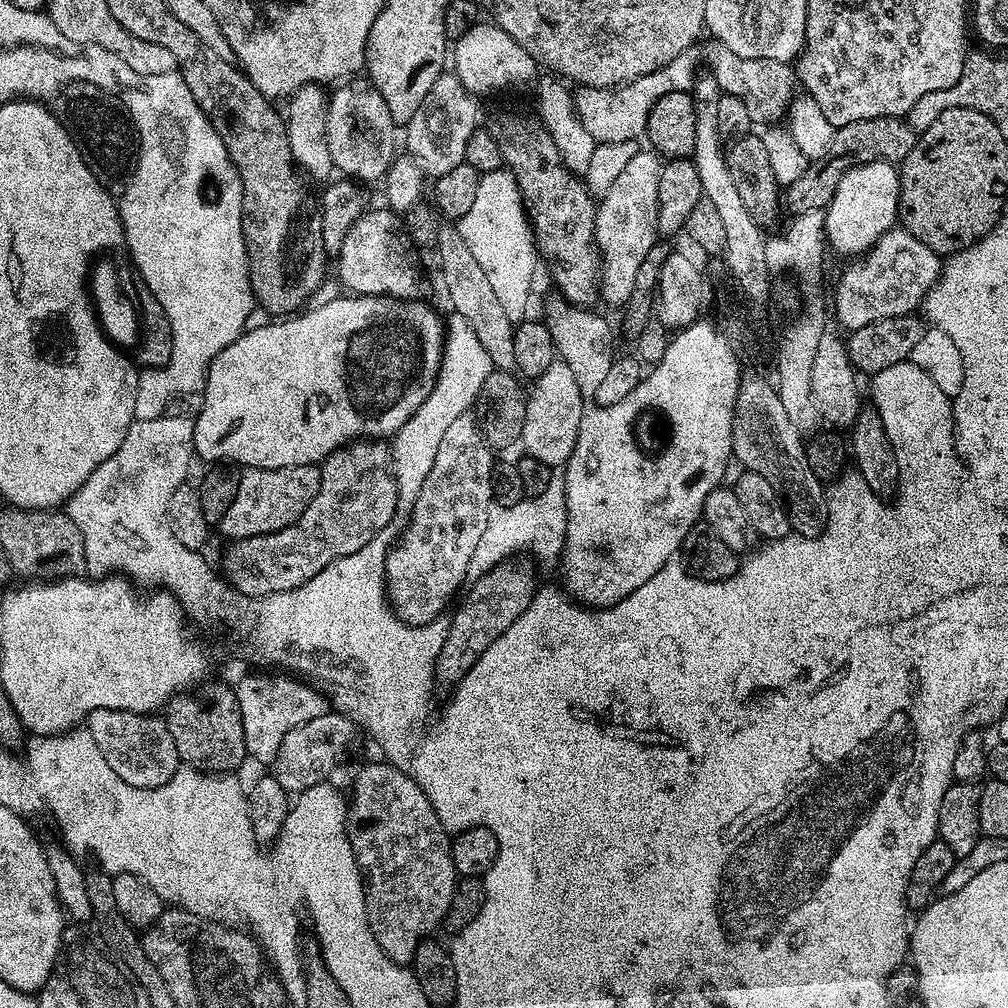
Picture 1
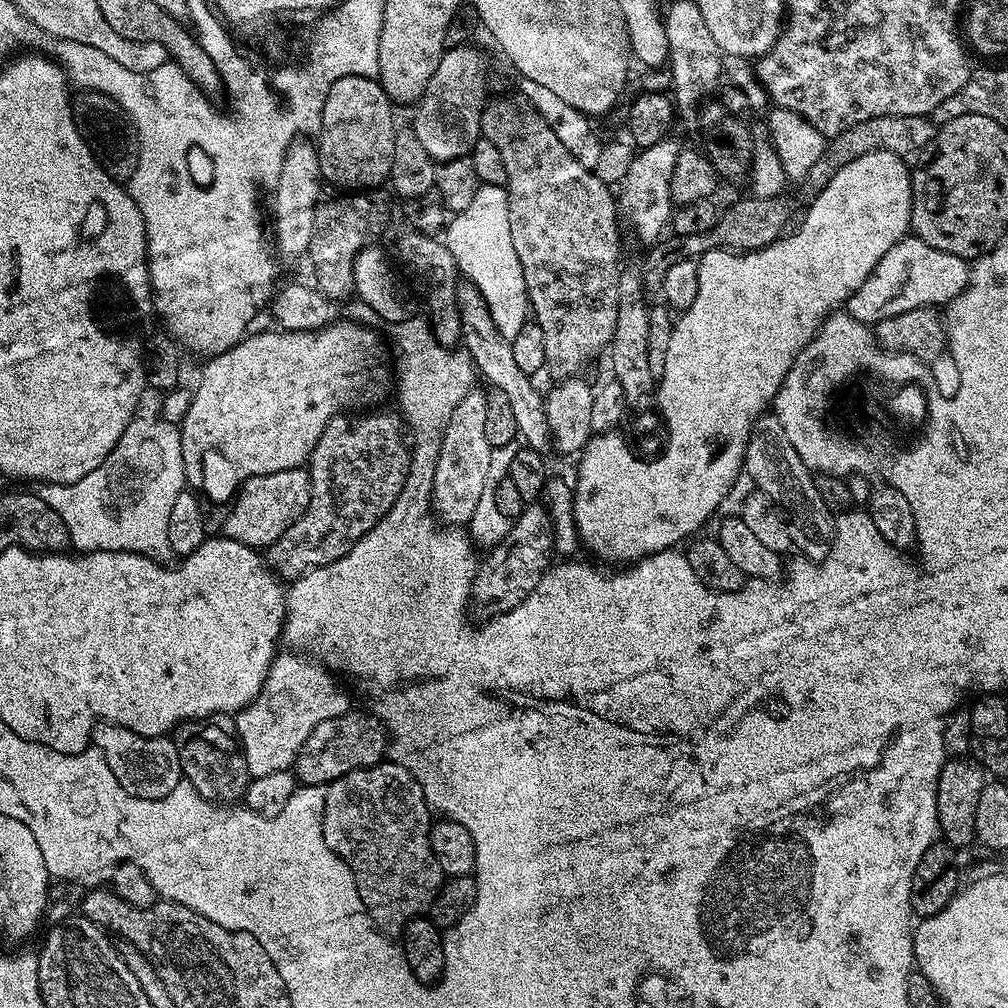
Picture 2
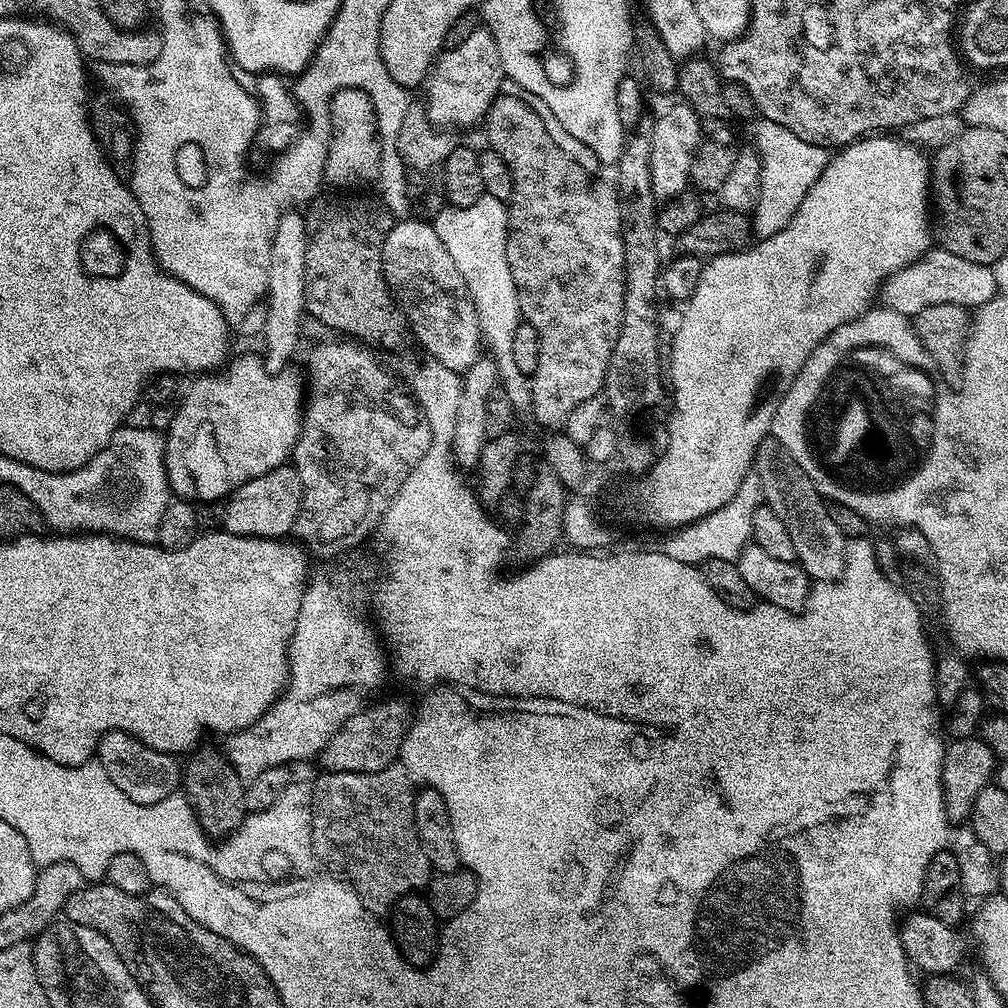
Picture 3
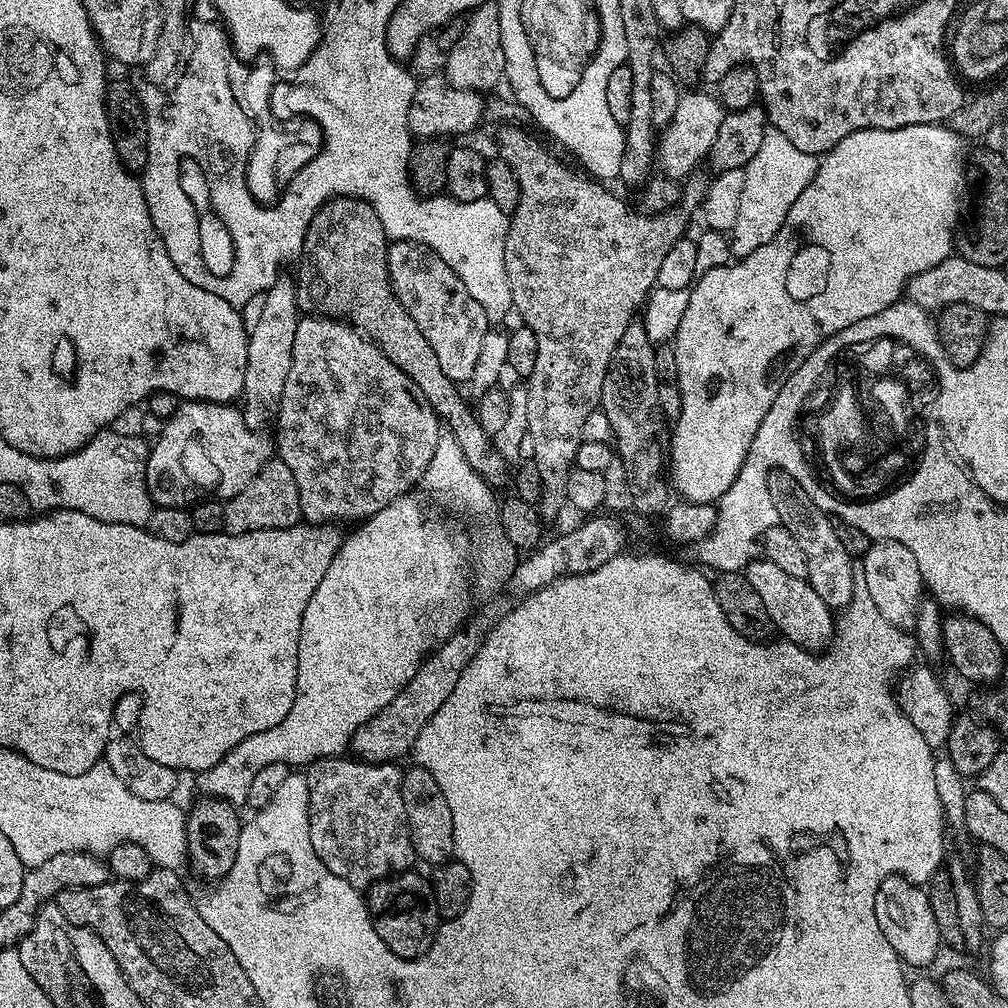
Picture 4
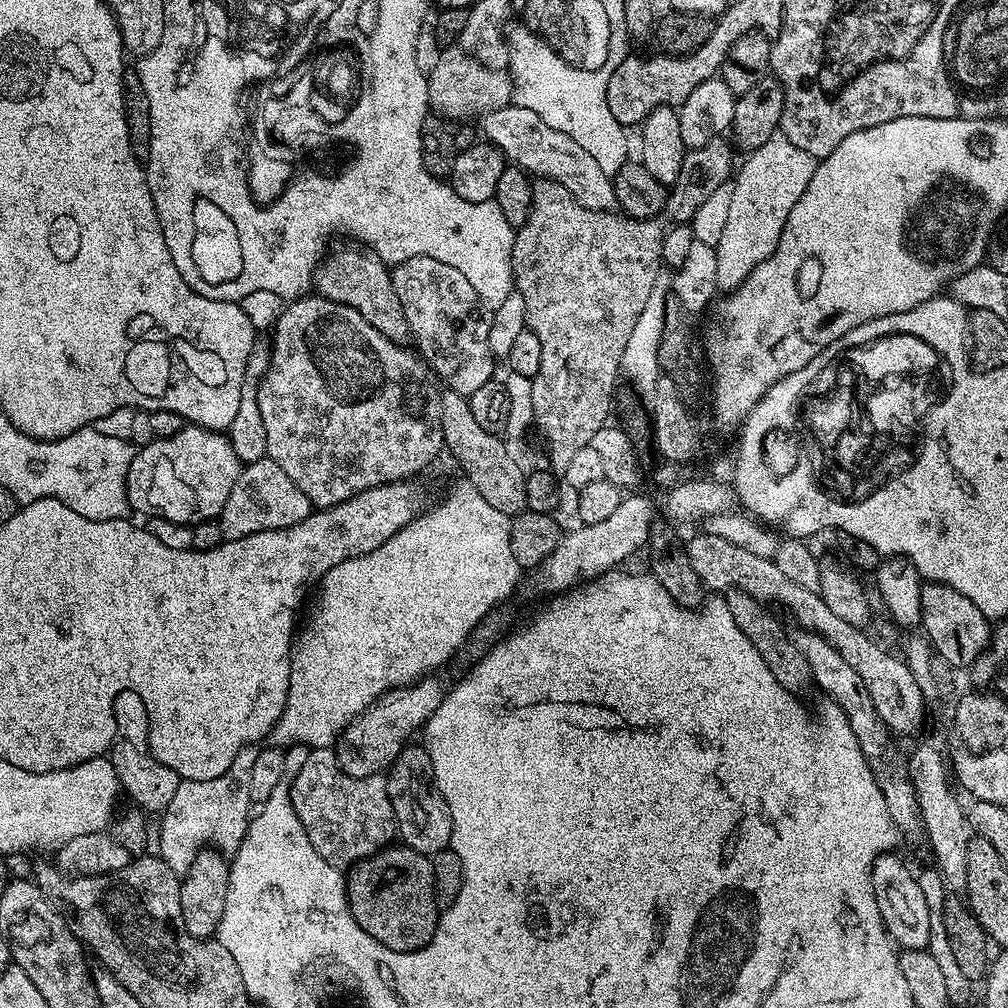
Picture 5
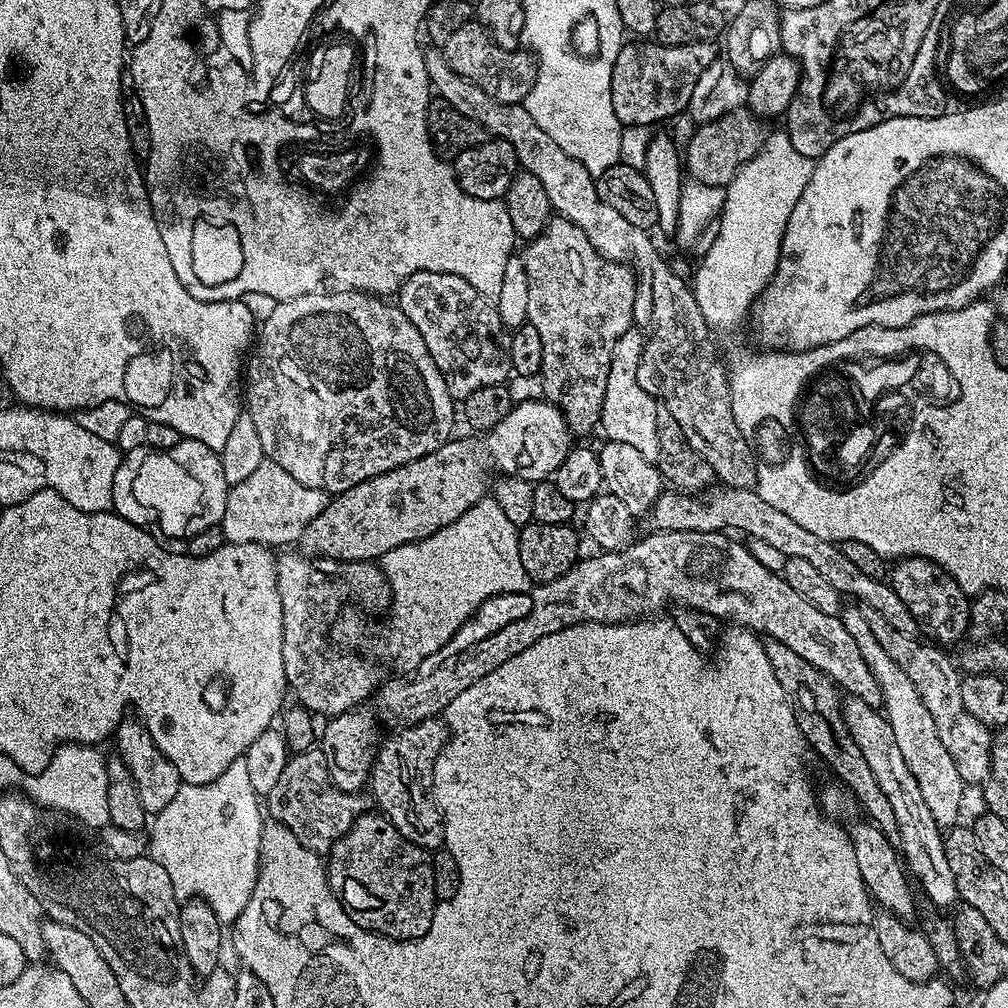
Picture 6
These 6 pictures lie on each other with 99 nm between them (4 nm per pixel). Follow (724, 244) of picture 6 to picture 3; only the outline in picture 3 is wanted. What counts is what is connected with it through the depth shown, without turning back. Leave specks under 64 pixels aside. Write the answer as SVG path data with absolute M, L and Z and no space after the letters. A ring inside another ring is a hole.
M760 118L752 126L752 140L756 143L753 144L754 151L760 155L760 191L750 212L750 228L759 239L765 240L778 234L778 230L794 218L794 210L798 210L802 198L806 198L806 190L818 182L818 174L822 174L828 164L830 152L822 146L802 142L798 134L790 134L786 126L776 122Z

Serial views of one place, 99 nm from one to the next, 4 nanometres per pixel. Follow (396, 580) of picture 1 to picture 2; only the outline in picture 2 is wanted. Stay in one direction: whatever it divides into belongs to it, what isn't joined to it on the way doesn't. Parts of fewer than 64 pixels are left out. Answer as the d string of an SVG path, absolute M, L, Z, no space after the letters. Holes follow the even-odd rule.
M473 386L466 398L458 402L454 414L450 414L450 422L446 422L442 450L438 454L438 466L434 470L432 510L448 526L471 525L478 498L482 498L482 494L490 488L488 475L492 472L494 449L486 438L487 401L485 389Z

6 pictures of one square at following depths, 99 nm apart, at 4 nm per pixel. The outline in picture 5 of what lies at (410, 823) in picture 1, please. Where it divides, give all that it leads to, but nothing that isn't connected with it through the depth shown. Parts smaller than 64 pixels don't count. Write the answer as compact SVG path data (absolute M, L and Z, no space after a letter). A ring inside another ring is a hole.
M313 748L307 753L304 765L295 772L290 780L288 798L294 806L294 814L298 822L306 830L314 850L326 858L335 868L341 870L354 866L360 860L373 856L383 848L389 847L397 839L398 829L396 827L396 815L392 799L388 793L388 782L383 775L367 776L366 778L354 778L340 769L336 761L336 754L332 748Z

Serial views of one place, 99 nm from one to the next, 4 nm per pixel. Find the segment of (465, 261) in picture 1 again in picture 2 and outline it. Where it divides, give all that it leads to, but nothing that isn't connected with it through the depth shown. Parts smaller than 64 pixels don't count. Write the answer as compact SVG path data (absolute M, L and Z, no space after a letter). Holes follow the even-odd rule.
M464 282L456 290L456 304L460 307L460 340L463 351L468 353L472 363L476 365L477 373L492 383L491 387L497 392L506 394L514 413L514 422L519 439L535 452L548 454L554 445L550 434L550 422L546 418L544 396L532 383L533 377L527 376L519 368L514 358L511 340L498 334L498 326L494 326L494 318L490 318L488 303L482 294L472 284Z

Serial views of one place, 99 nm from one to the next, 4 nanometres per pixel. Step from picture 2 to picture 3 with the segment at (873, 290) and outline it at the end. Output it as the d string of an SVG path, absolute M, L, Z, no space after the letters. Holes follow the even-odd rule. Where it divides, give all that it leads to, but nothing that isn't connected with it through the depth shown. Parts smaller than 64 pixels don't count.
M936 246L925 252L919 260L889 276L881 284L878 296L883 307L915 318L922 310L926 310L926 306L957 304L975 310L995 293L996 273L989 265L966 262L966 258L958 258L958 254L950 254L944 248Z

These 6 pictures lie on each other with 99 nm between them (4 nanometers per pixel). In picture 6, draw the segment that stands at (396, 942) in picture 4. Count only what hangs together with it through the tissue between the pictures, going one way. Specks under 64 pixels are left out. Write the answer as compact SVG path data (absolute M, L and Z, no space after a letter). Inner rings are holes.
M365 814L352 823L352 829L338 842L326 856L328 885L332 893L340 899L348 917L367 932L389 936L392 940L417 940L430 930L434 910L438 903L434 890L434 870L429 853L414 842L407 840L383 814Z

